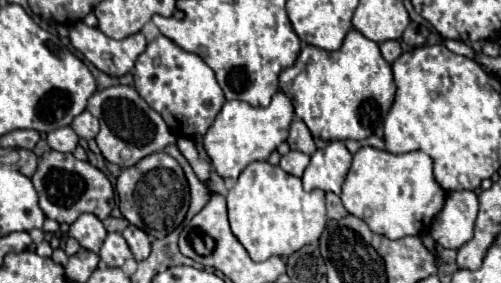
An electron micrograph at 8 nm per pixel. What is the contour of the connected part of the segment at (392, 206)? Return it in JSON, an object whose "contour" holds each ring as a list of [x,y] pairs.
{"contour":[[[362,146],[352,160],[352,168],[342,184],[342,204],[352,214],[362,218],[368,228],[390,240],[404,236],[422,236],[444,206],[446,190],[432,174],[432,158],[420,150],[406,154],[390,154],[372,146]]]}

